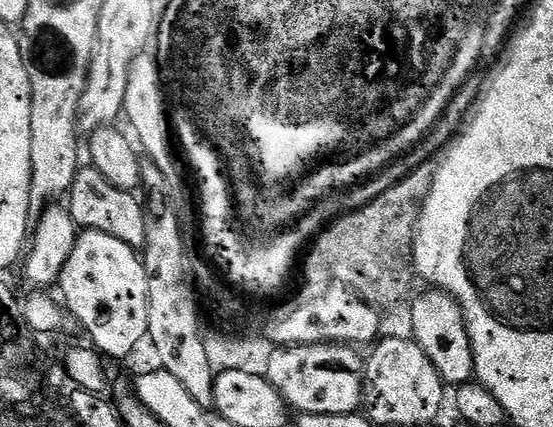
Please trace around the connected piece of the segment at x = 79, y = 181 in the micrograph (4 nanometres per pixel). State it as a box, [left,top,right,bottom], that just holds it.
[67,165,147,249]

